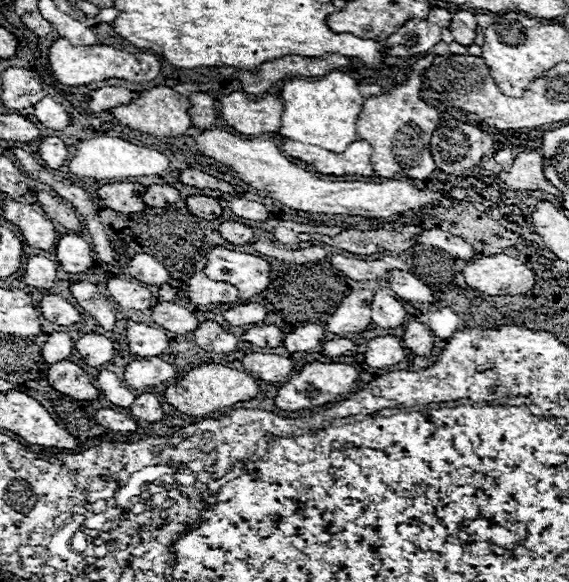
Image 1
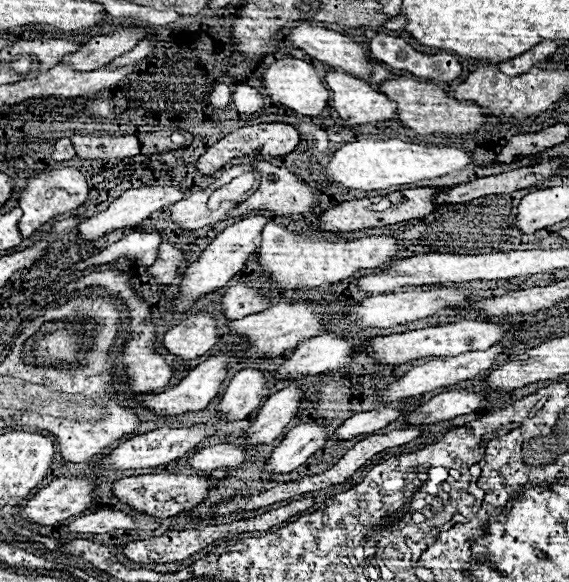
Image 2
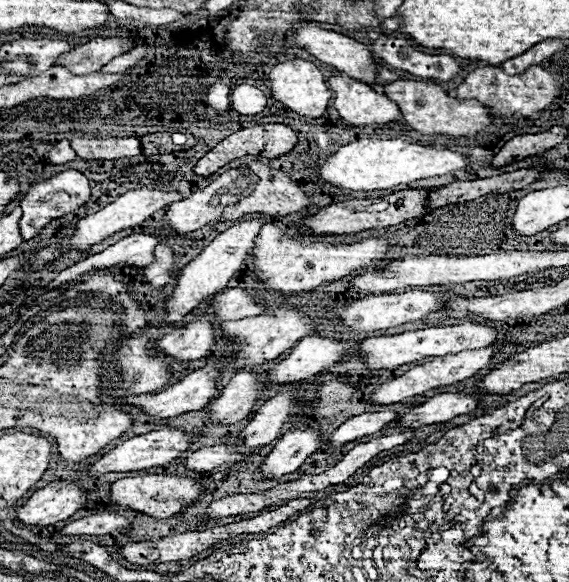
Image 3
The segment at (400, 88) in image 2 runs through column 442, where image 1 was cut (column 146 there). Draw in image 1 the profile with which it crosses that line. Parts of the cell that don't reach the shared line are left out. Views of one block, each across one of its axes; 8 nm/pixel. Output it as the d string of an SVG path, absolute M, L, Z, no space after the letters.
M158 86L158 88L152 88L152 90L140 92L138 98L134 98L132 104L118 106L118 108L114 108L110 112L114 114L114 118L118 118L128 128L140 130L144 134L152 134L152 136L184 136L186 130L192 126L192 118L188 114L188 108L190 108L188 98L174 92L172 88Z

